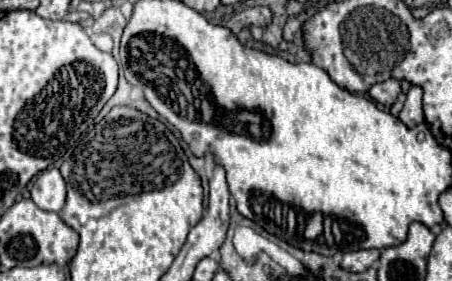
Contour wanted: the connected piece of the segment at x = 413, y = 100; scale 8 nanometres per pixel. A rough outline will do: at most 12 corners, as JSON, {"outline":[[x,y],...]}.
{"outline":[[422,87],[406,93],[398,119],[408,127],[424,121]]}

